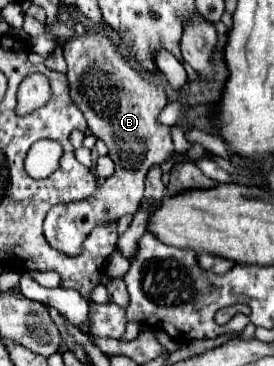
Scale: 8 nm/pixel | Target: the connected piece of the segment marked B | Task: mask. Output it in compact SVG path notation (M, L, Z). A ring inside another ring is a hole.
M86 31L80 37L72 37L64 45L64 59L68 63L70 95L84 113L92 135L108 145L110 157L116 165L116 173L98 187L98 197L94 197L94 201L56 205L54 209L50 209L44 221L44 235L48 243L62 253L74 255L86 239L86 233L94 229L98 221L134 215L140 209L144 197L144 181L150 167L162 165L162 159L170 159L174 145L170 129L160 129L160 123L156 121L158 113L164 107L164 89L156 83L146 81L140 71L132 69L102 31Z

